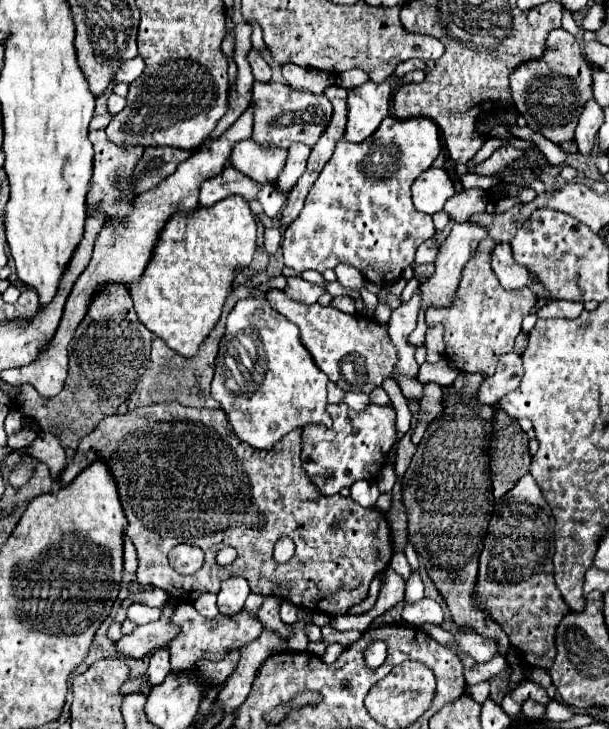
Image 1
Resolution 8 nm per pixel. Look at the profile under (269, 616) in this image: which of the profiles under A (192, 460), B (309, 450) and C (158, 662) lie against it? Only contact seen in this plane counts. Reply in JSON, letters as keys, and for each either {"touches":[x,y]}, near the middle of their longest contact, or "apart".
{"A":{"touches":[275,596]},"B":"apart","C":"apart"}

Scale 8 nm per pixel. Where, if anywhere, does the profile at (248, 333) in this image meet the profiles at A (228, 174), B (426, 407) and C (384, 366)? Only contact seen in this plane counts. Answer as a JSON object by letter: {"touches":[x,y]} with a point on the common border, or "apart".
{"A":"apart","B":"apart","C":{"touches":[299,337]}}

